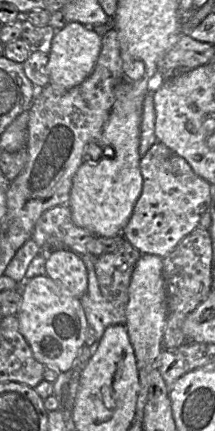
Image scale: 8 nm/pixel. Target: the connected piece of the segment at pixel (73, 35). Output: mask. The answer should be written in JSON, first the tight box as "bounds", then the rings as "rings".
{"bounds":[48,22,102,92],"rings":[[[68,22],[63,28],[55,31],[48,52],[48,85],[56,92],[66,92],[90,76],[101,51],[102,38],[93,29],[78,22]]]}

